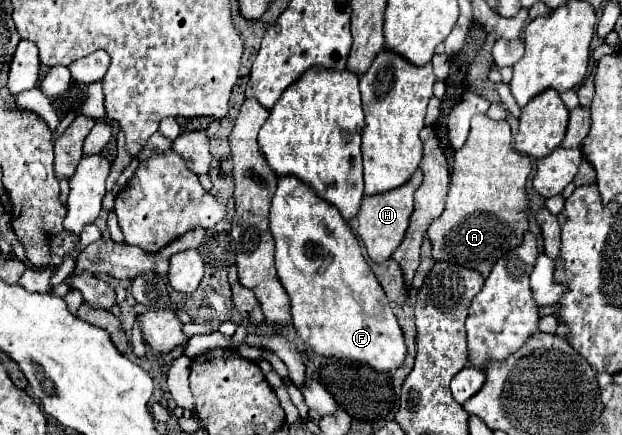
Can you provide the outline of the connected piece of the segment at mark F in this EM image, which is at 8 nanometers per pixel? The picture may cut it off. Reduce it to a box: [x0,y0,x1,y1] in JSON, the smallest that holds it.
[270,177,406,373]

